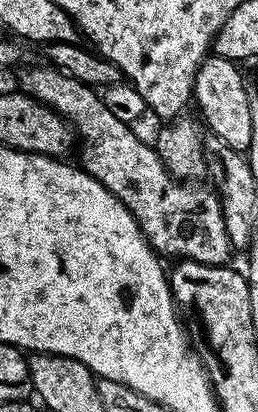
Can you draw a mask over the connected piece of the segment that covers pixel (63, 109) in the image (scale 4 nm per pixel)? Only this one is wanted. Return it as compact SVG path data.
M47 65L48 67L28 67L19 72L18 75L18 87L23 91L25 95L32 95L39 103L46 103L53 111L56 111L64 119L67 119L69 124L74 128L75 134L80 135L84 140L80 143L80 160L78 160L79 166L83 170L87 171L89 175L94 176L104 188L110 193L114 193L114 197L118 197L122 201L122 205L126 205L126 209L130 209L132 216L138 221L138 225L142 229L145 239L147 239L149 245L152 246L153 251L161 257L167 257L167 255L173 255L173 260L179 261L182 259L193 259L199 263L205 263L206 265L214 265L215 267L223 267L229 262L228 254L234 251L233 245L228 239L226 233L226 221L224 220L224 204L221 196L217 194L215 190L212 191L208 187L200 187L204 185L193 185L188 181L181 181L179 179L173 179L171 173L166 169L166 165L162 161L162 157L157 153L155 146L151 142L143 143L138 136L135 135L133 128L129 124L118 121L118 117L114 117L114 113L110 113L110 109L106 109L101 92L94 87L88 87L82 81L78 81L73 75L69 75L55 66Z

